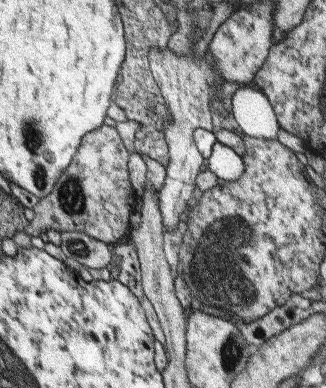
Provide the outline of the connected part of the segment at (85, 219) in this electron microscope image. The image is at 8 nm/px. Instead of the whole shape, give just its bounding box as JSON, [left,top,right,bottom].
[31,125,134,244]

